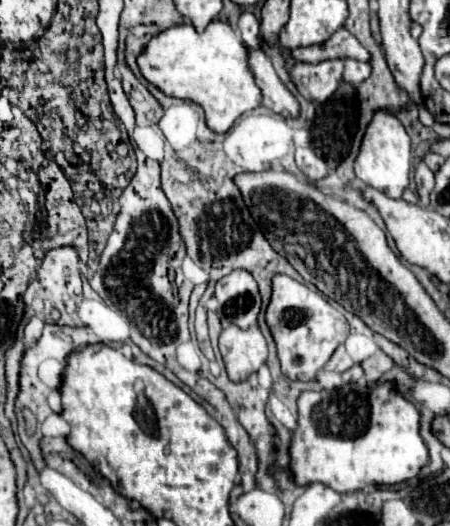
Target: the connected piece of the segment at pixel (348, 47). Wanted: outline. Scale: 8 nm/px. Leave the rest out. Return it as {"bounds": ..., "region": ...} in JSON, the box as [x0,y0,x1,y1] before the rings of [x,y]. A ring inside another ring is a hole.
{"bounds":[293,28,371,64],"region":[[[345,28],[337,30],[329,40],[325,40],[321,44],[313,44],[313,46],[307,46],[307,48],[293,50],[293,56],[297,60],[309,62],[309,64],[317,64],[317,62],[329,60],[333,56],[345,56],[345,58],[355,58],[355,60],[363,60],[363,62],[371,60],[371,54]]]}

